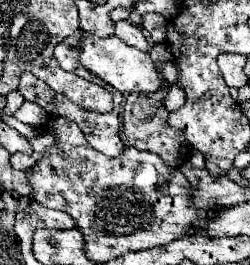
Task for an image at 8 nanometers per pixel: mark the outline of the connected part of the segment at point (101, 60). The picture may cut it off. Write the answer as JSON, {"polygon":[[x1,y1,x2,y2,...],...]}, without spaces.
{"polygon":[[79,30,79,34,83,36,83,52,81,52,81,64,91,70,93,74,97,74,101,80,105,80,109,86,113,86,117,92,157,92,161,90,165,84,163,76,157,72,155,62,151,60,151,56,147,52,139,52,137,48,131,48,127,44,123,44,117,36,111,38,95,38,95,36,87,36,87,32]]}

